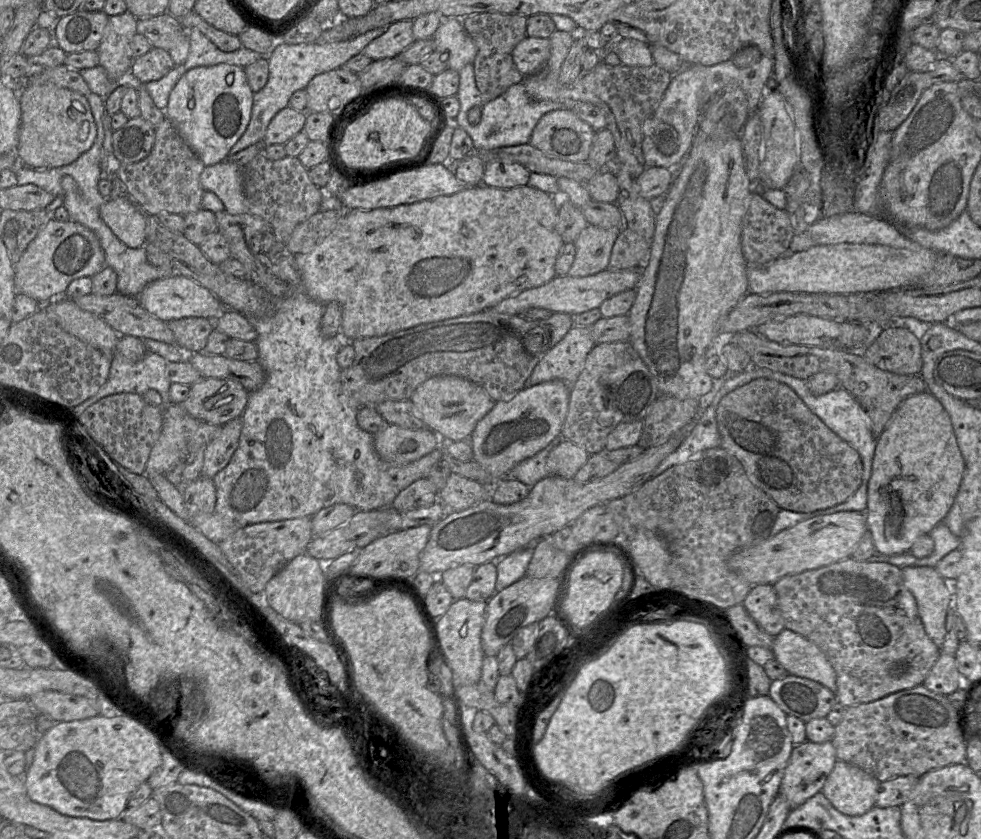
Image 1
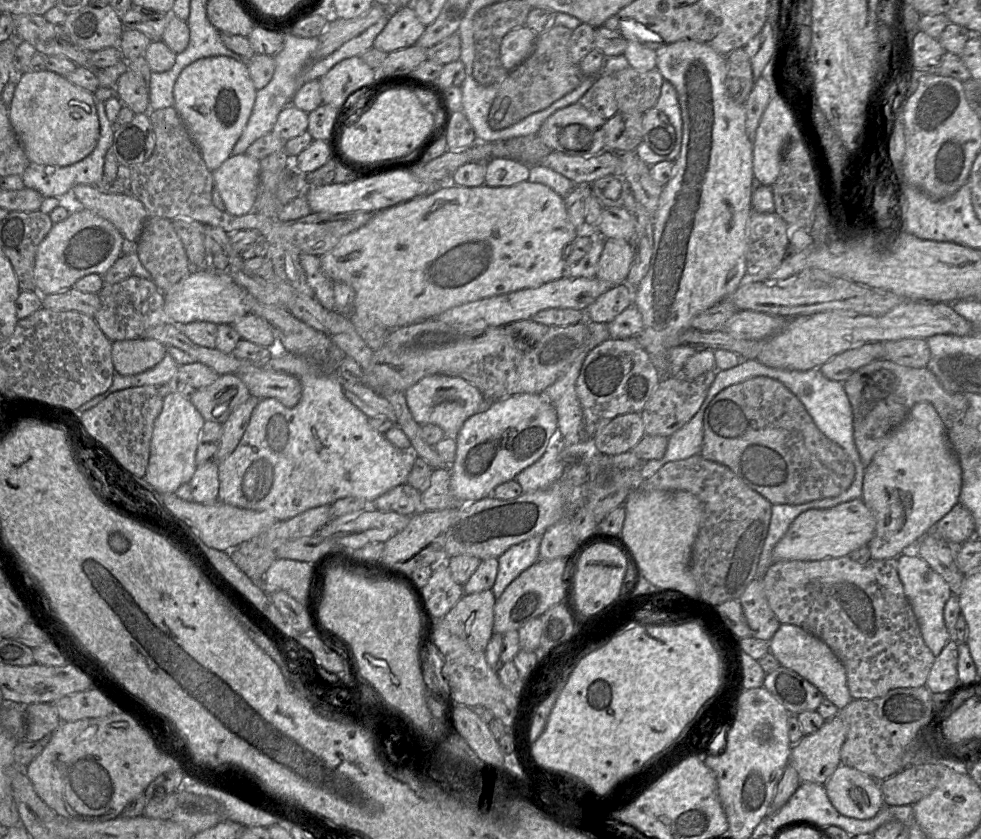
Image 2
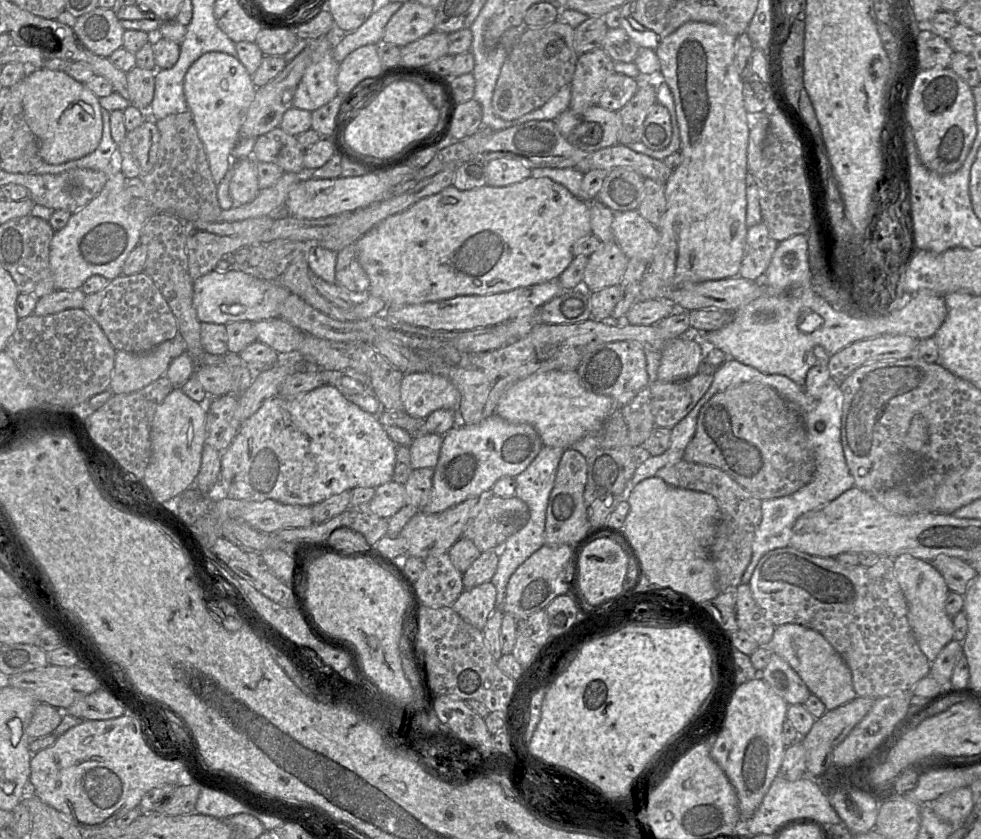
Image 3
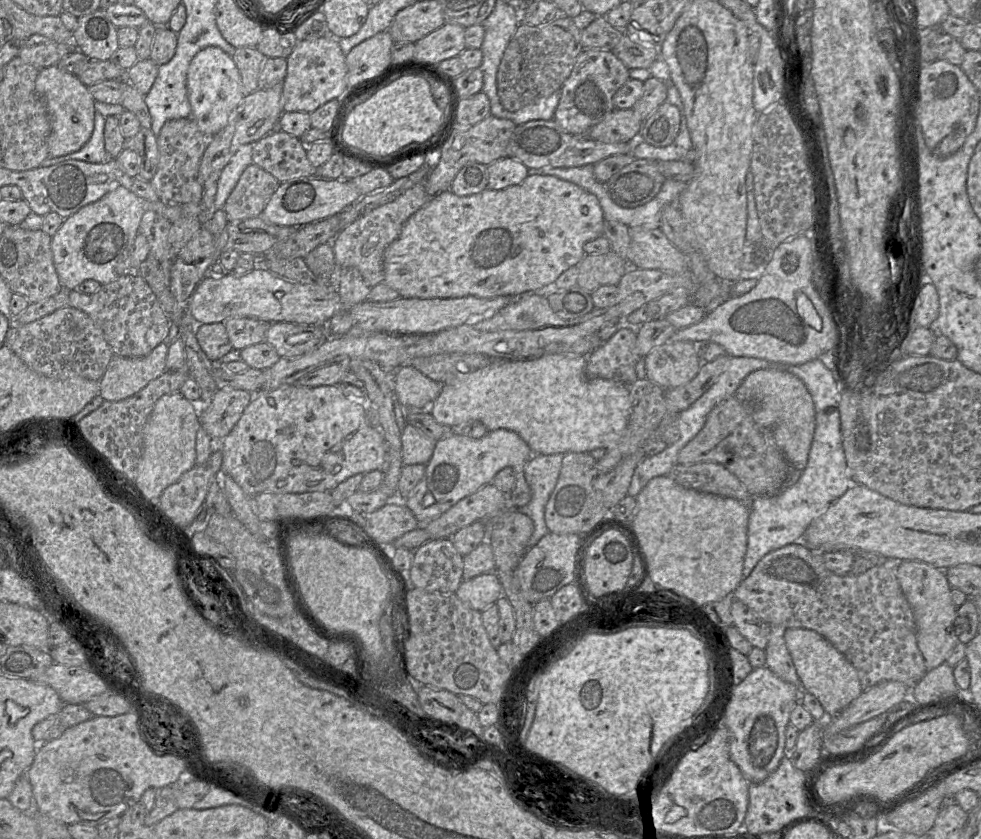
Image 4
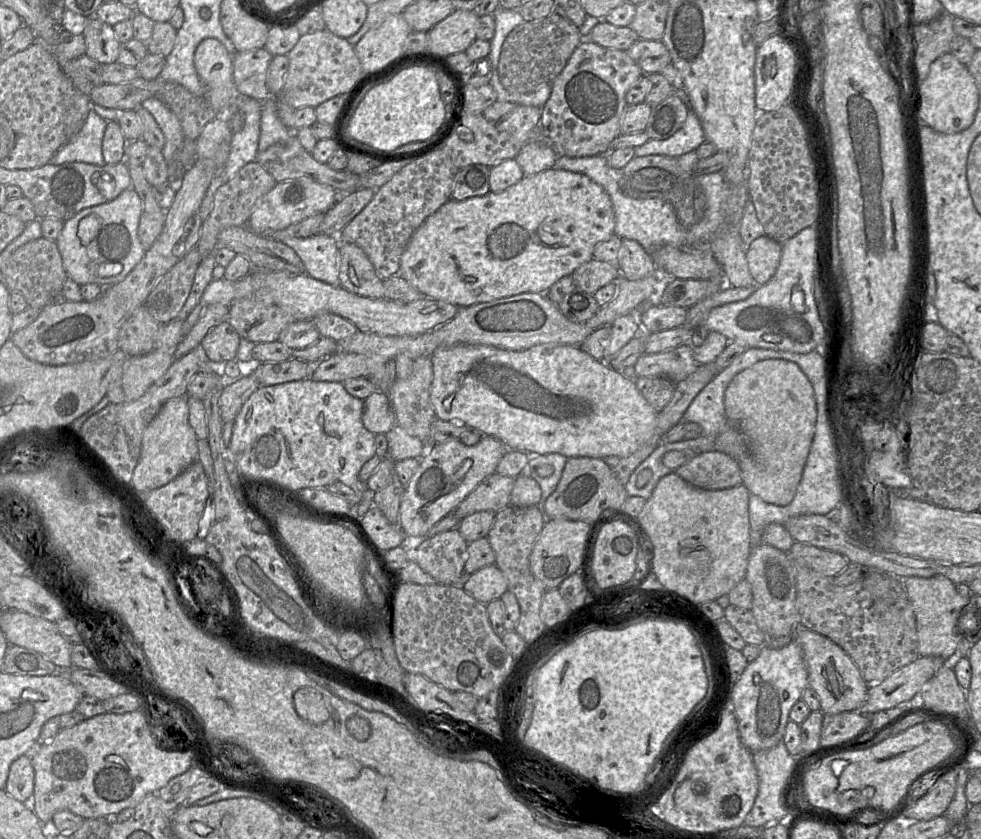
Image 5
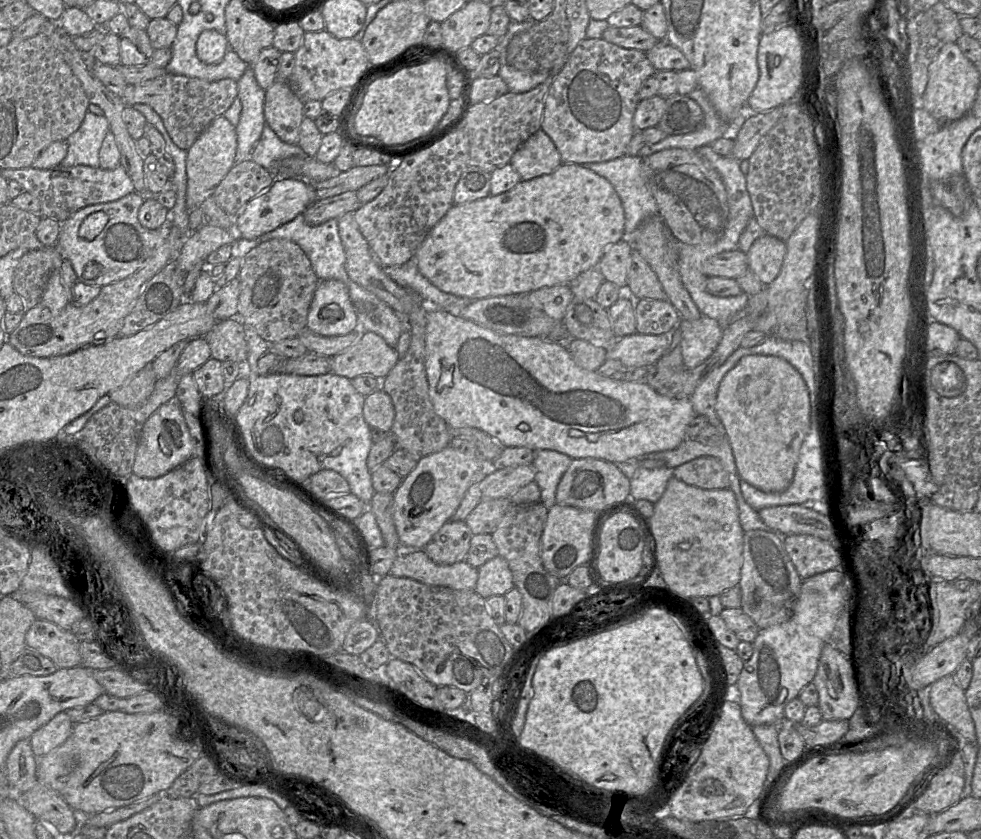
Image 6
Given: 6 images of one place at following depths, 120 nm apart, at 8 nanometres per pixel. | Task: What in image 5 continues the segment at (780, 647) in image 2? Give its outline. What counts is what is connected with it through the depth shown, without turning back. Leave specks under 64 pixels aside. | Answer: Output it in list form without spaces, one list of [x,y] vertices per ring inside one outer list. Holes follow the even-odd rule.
[[[800,628],[794,639],[801,647],[808,672],[808,686],[817,693],[823,714],[859,710],[865,702],[870,685],[864,680],[851,657],[827,637]]]

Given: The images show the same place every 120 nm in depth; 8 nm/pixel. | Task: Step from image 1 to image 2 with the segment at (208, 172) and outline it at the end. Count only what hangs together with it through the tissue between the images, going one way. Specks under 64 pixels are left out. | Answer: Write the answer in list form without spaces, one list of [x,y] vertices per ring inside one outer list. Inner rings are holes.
[[[246,154],[230,156],[218,169],[212,171],[214,187],[222,197],[226,211],[242,216],[252,212],[258,196],[260,161]]]

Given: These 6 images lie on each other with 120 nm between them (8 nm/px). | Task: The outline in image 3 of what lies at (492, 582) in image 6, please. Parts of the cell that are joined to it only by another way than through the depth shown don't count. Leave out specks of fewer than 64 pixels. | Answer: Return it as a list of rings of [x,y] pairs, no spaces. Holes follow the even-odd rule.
[[[491,581],[464,589],[451,606],[466,622],[483,630],[496,609],[496,588]]]

